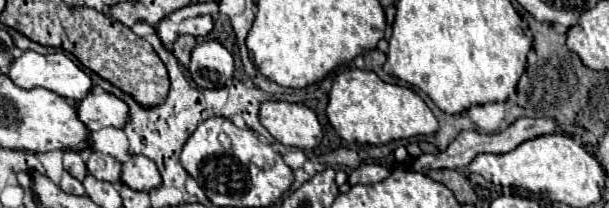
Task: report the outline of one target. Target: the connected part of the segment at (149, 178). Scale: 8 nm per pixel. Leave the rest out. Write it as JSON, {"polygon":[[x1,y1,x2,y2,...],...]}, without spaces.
{"polygon":[[132,156,122,164,122,184,132,190,150,192,162,184,162,176,158,176,156,164,146,156]]}

